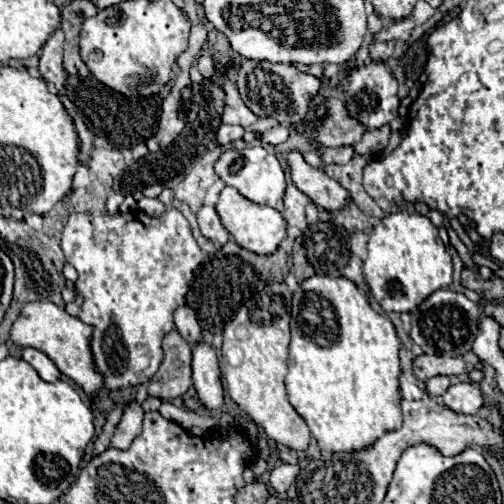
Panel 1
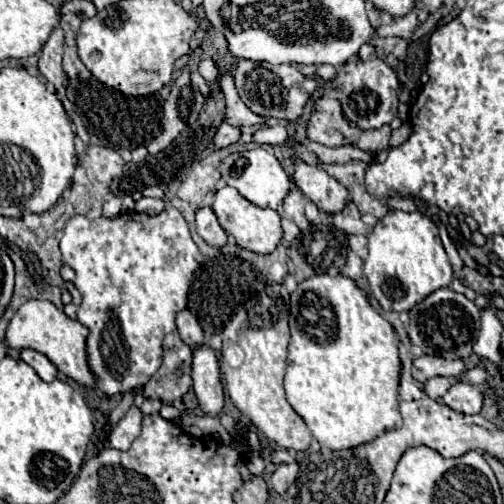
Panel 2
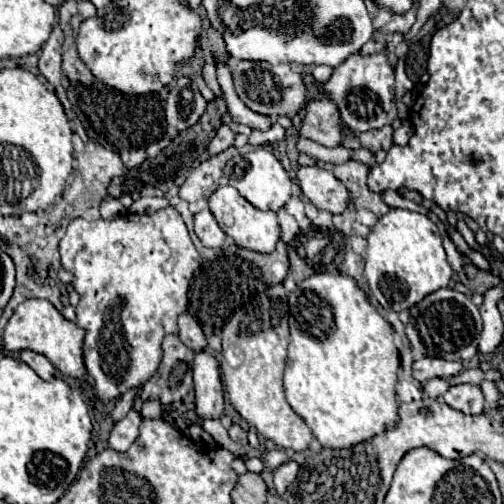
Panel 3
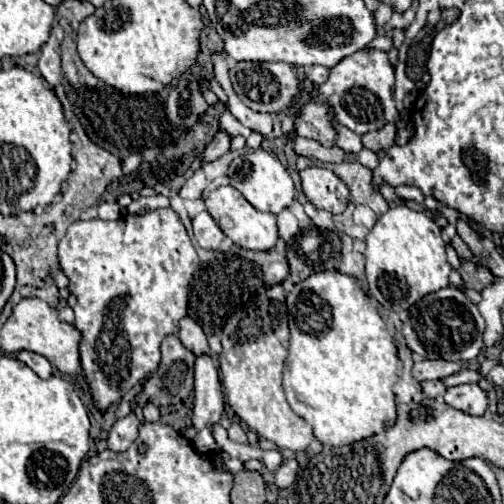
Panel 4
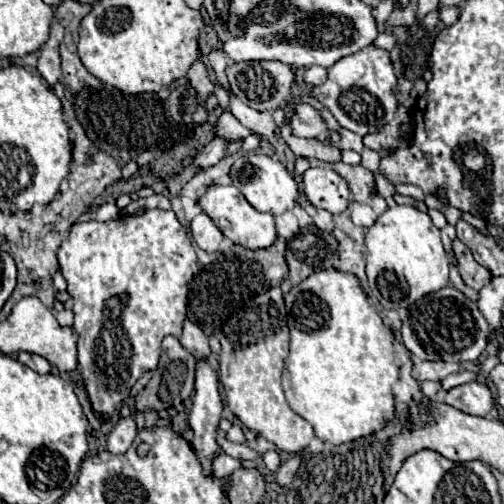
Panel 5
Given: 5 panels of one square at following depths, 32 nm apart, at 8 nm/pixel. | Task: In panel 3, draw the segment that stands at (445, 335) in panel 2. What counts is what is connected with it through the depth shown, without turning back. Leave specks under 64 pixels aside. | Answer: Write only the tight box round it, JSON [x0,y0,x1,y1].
[406,288,482,360]

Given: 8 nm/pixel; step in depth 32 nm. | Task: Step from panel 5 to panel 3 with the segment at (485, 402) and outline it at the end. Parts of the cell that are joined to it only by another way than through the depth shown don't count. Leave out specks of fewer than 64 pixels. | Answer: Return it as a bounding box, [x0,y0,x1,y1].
[444,384,486,414]

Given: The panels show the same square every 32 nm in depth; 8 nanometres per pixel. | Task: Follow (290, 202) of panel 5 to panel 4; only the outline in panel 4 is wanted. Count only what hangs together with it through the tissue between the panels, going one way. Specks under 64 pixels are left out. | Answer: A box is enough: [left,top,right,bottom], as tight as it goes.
[228,150,296,214]

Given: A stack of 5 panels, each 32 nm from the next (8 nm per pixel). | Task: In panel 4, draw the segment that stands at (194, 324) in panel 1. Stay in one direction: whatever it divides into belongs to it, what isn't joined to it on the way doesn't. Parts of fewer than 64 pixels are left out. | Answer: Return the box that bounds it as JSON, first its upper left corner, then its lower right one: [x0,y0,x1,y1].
[180,316,210,356]

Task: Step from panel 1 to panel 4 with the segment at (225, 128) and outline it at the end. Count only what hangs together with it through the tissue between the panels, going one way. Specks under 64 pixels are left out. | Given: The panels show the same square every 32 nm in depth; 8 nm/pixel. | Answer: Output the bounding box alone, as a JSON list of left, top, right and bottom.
[200,132,230,162]

